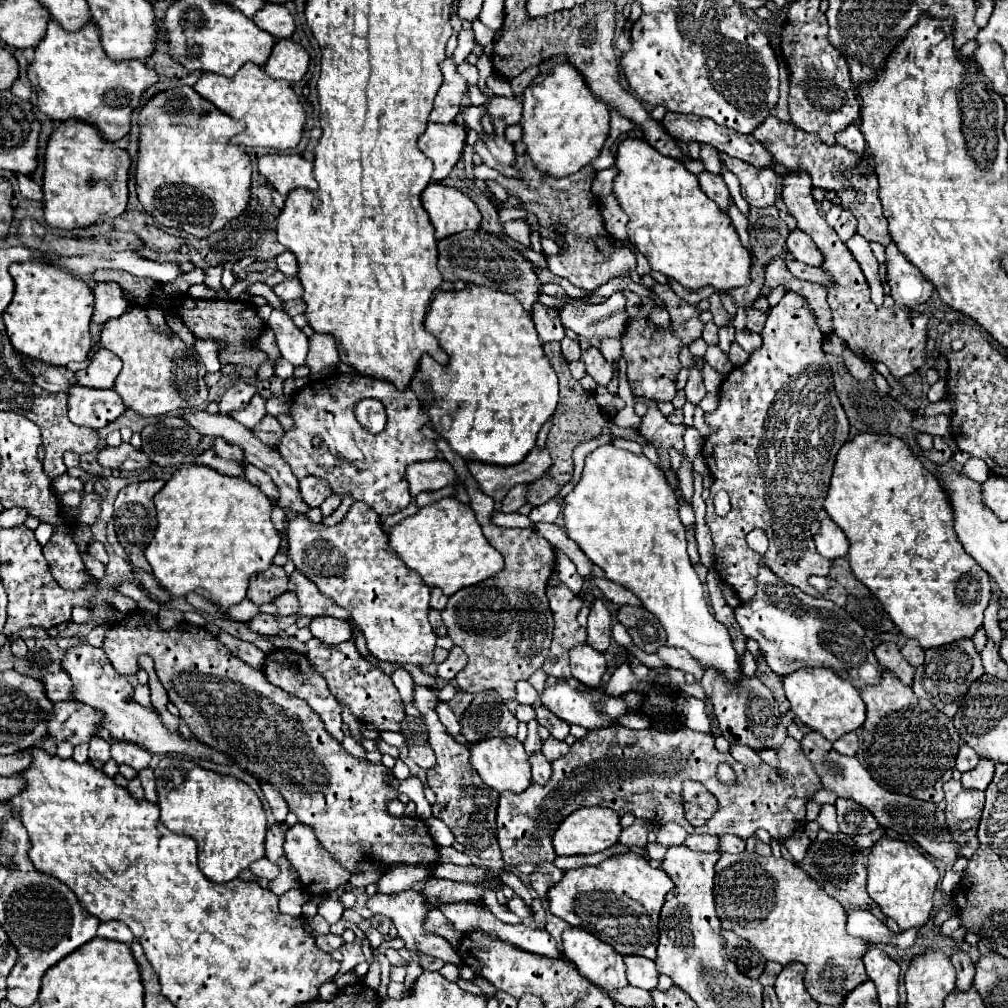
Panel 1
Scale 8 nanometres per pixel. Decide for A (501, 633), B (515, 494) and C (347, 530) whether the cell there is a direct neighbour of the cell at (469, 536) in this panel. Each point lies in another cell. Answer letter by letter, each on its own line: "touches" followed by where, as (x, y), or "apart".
A: touches (495, 573)
B: apart
C: touches (405, 565)

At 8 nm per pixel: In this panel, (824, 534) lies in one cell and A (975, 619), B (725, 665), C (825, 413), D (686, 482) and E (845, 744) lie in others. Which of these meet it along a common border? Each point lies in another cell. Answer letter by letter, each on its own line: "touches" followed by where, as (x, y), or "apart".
A: touches (842, 531)
B: apart
C: touches (817, 551)
D: apart
E: apart

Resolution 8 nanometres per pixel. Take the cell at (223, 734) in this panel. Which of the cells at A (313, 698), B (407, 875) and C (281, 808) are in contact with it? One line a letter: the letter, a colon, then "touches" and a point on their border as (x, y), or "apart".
A: touches (305, 702)
B: touches (410, 864)
C: touches (277, 790)

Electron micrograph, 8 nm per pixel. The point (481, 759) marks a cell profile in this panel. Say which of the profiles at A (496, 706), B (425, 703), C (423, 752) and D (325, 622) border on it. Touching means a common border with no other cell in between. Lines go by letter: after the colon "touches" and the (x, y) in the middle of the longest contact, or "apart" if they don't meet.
A: touches (493, 737)
B: touches (479, 775)
C: apart
D: apart

